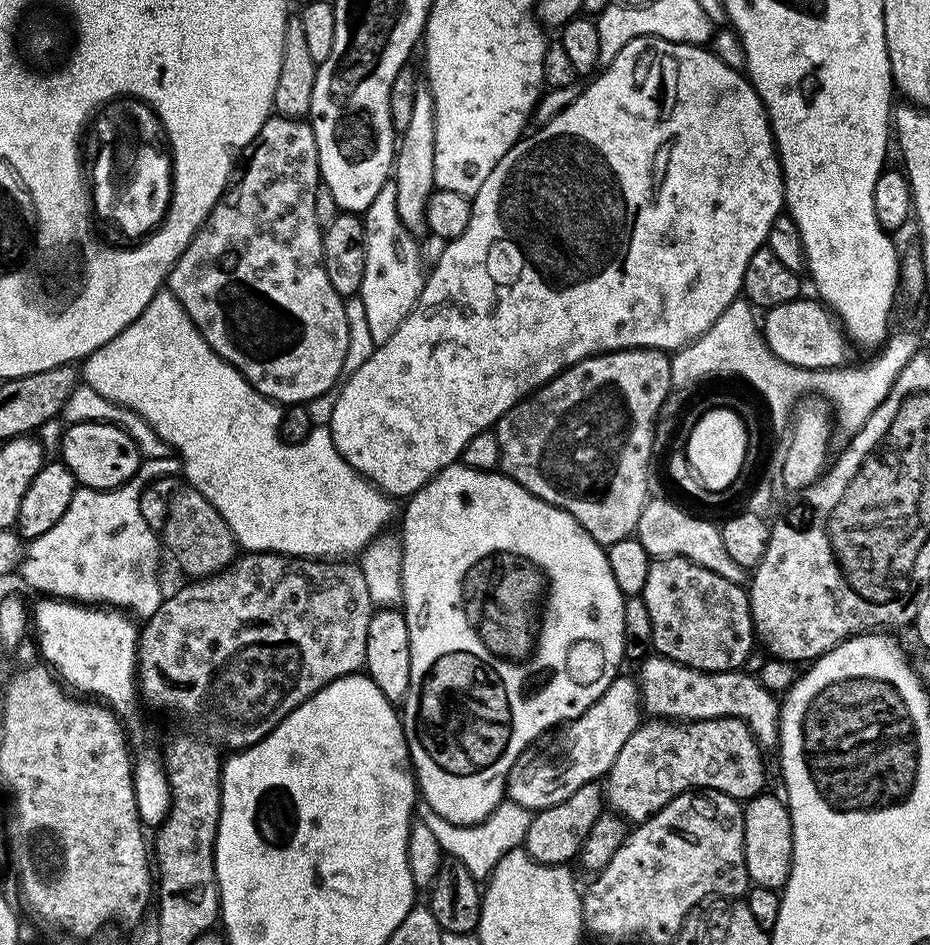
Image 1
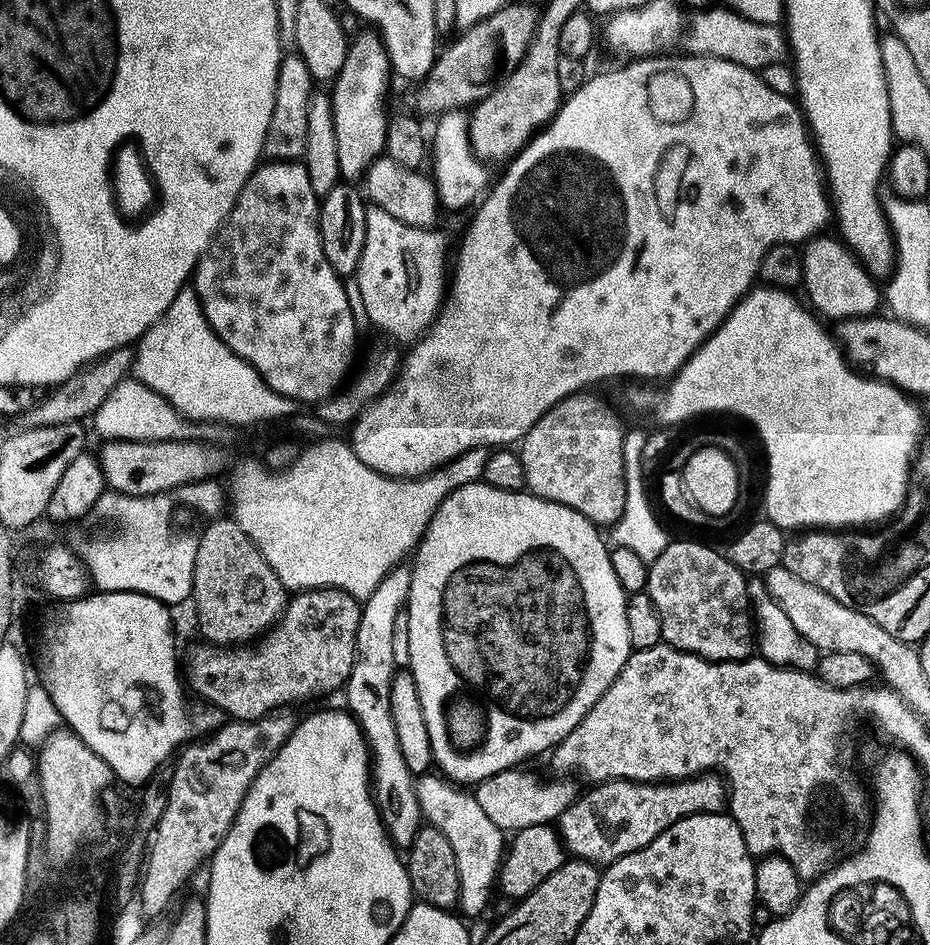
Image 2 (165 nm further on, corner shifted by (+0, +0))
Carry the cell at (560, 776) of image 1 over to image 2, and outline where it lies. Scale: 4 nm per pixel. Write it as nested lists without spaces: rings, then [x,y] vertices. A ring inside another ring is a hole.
[[[519,767],[508,768],[505,772],[481,780],[474,788],[478,806],[482,806],[490,822],[512,834],[521,832],[526,826],[559,821],[560,815],[570,807],[578,795],[578,789],[572,784],[543,784],[538,777],[520,771],[524,770]]]

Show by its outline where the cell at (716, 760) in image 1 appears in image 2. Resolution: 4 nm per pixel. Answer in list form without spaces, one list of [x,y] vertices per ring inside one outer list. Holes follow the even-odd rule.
[[[701,774],[687,780],[671,782],[653,782],[642,784],[634,780],[605,780],[597,783],[588,793],[577,795],[558,821],[558,831],[564,847],[573,857],[588,860],[597,866],[613,864],[626,854],[634,854],[634,850],[642,850],[642,846],[650,846],[662,830],[674,826],[682,818],[699,812],[724,812],[726,808],[726,785],[719,775]]]

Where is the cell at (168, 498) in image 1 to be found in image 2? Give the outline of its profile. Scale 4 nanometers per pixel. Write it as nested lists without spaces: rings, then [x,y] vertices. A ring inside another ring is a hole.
[[[216,518],[205,524],[204,533],[198,536],[198,554],[194,554],[190,597],[196,603],[201,637],[217,646],[244,646],[280,619],[290,592],[235,520]]]

